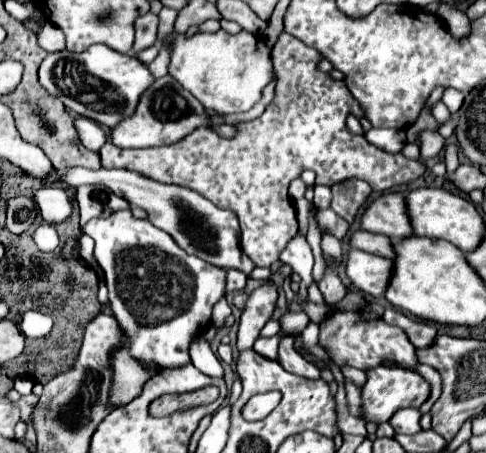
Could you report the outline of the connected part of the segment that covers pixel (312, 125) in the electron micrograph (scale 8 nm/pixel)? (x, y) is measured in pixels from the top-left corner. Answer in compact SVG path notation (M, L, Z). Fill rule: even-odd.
M282 33L272 47L272 61L274 71L278 75L276 83L276 97L266 107L266 111L248 123L238 123L238 135L234 139L218 137L210 127L198 127L182 141L164 145L164 147L150 147L150 149L120 149L110 141L100 149L100 159L104 169L130 169L150 177L152 181L162 181L164 185L182 185L194 189L202 197L210 199L214 205L222 209L230 209L238 215L240 221L240 247L244 253L254 261L258 267L270 267L272 263L280 261L280 253L284 251L286 243L296 235L298 221L294 213L294 205L288 197L288 183L296 179L304 169L312 169L316 179L328 179L328 185L340 183L344 179L356 177L370 183L374 191L388 191L394 185L404 185L418 179L426 165L420 161L410 161L402 155L386 153L372 143L368 143L360 135L352 135L346 127L346 115L362 115L358 103L346 89L342 81L332 81L328 73L316 71L316 63L320 61L320 53L308 45L302 45L296 37Z

